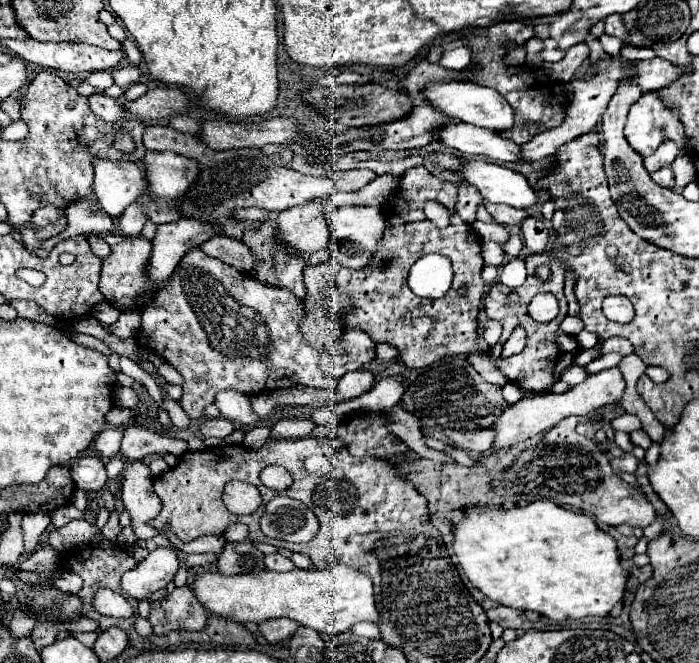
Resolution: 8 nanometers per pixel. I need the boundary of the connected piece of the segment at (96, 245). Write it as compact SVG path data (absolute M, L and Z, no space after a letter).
M88 235L88 243L90 243L92 253L98 255L100 259L104 259L104 257L110 255L110 247L108 247L108 243L100 235Z

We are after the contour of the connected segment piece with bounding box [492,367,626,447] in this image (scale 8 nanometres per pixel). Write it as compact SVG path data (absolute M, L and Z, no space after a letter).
M618 367L612 369L604 369L596 375L588 375L586 381L582 381L580 385L568 389L562 395L556 393L544 393L544 395L530 395L526 399L520 399L514 405L508 405L502 415L496 419L496 423L492 425L492 429L496 429L496 439L494 439L494 447L508 447L508 445L516 445L522 443L542 431L552 429L554 425L558 425L564 417L570 415L588 415L592 411L596 411L602 405L608 403L616 403L618 399L622 399L624 395L624 377L618 371Z

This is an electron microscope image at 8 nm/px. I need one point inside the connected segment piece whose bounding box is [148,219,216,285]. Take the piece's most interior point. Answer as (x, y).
(173, 240)

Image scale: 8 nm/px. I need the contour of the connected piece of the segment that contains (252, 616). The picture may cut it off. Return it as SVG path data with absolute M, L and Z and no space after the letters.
M334 565L328 569L292 569L288 573L276 573L264 569L260 573L246 575L222 575L220 571L204 571L192 583L192 591L198 603L210 613L238 623L256 623L268 619L288 617L304 627L312 627L318 633L338 635L350 629L358 621L376 623L378 613L374 605L372 579L348 565Z

